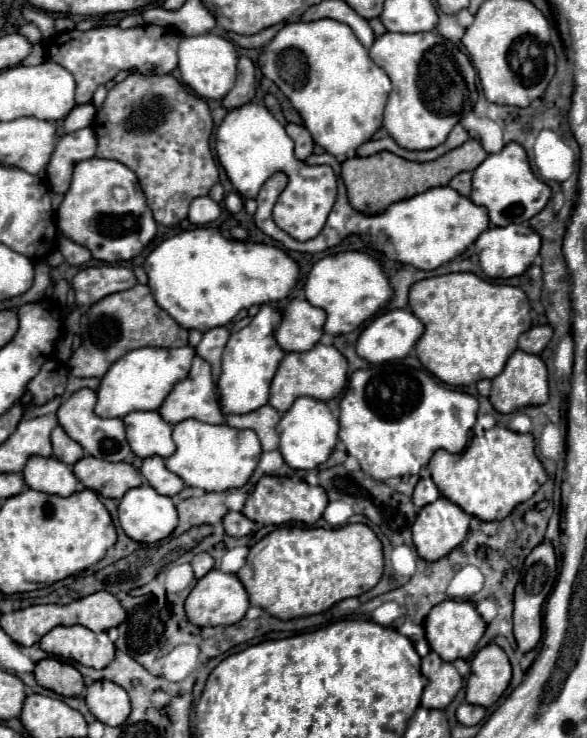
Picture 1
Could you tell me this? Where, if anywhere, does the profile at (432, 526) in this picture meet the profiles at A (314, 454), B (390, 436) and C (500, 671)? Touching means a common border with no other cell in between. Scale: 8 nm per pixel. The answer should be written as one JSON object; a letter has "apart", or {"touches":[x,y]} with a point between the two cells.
{"A":"apart","B":"apart","C":"apart"}

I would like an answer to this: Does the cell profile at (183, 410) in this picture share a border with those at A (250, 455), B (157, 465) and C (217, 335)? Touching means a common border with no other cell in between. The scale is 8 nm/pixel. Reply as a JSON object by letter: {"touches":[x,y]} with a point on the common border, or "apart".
{"A":{"touches":[199,420]},"B":"apart","C":{"touches":[211,367]}}

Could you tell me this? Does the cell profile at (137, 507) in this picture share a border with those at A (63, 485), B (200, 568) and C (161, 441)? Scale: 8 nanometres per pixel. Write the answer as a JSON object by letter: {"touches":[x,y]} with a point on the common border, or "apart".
{"A":"apart","B":"apart","C":"apart"}

